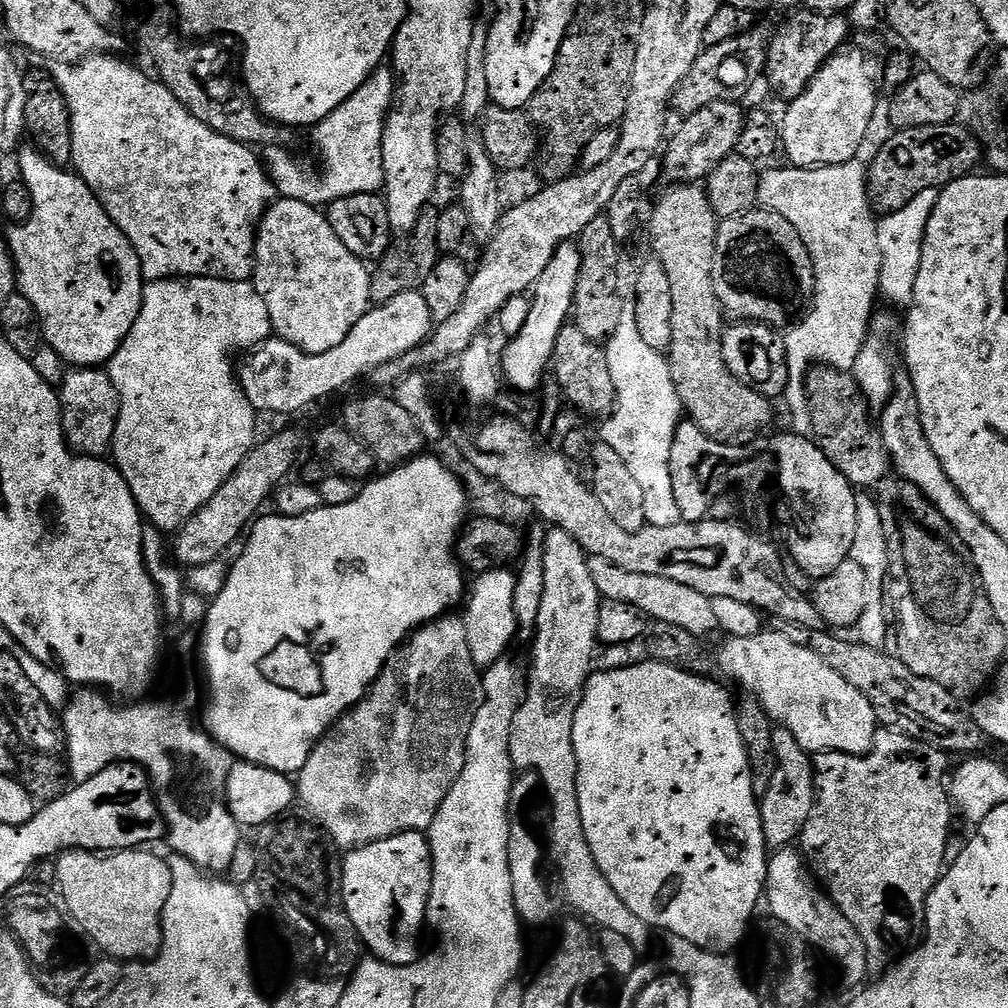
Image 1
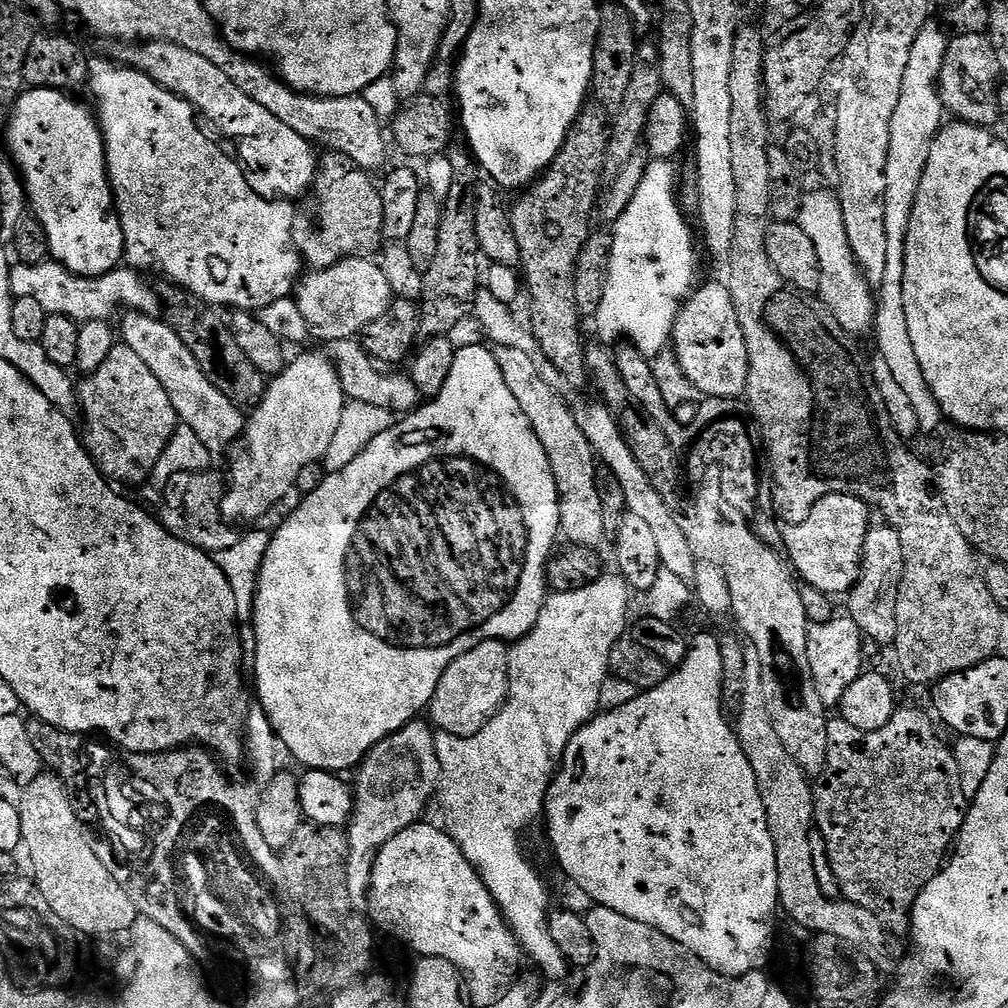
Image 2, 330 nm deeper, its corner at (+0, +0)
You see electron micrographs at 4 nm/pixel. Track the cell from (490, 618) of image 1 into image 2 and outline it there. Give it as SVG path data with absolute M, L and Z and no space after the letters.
M487 640L462 654L445 670L430 705L431 723L452 736L476 736L504 707L508 698L509 645Z

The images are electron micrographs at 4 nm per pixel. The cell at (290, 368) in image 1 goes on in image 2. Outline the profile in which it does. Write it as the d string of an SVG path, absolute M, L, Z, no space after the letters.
M49 258L43 264L17 263L12 268L12 294L15 298L34 298L49 316L65 316L75 324L102 324L119 317L122 309L159 317L162 303L155 287L143 280L137 269L115 268L105 276L79 276Z

